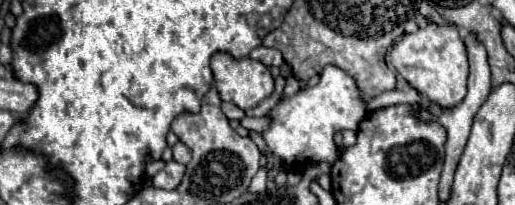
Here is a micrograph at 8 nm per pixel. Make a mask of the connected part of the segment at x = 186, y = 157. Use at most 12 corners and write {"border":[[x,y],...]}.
{"border":[[177,142],[173,146],[173,158],[179,164],[189,164],[191,150]]}

